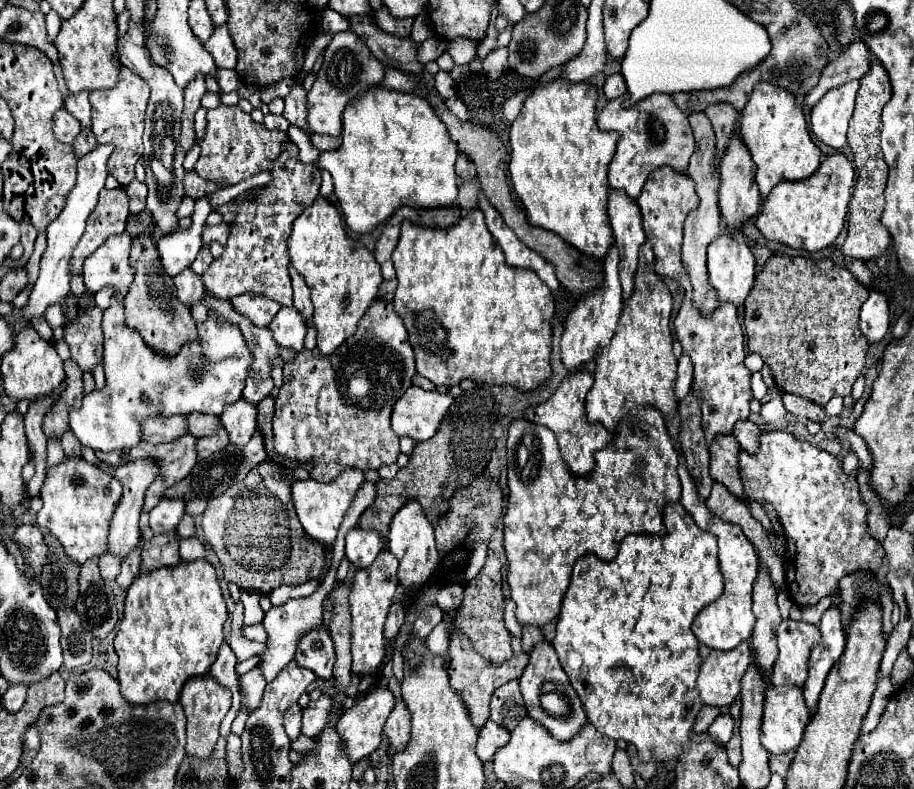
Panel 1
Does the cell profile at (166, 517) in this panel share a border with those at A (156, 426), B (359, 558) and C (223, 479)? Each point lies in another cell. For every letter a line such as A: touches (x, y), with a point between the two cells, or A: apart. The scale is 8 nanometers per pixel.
A: apart
B: apart
C: touches (174, 499)

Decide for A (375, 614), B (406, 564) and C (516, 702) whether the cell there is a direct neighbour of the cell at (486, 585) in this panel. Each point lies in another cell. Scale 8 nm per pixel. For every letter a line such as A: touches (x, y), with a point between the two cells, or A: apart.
A: apart
B: apart
C: apart

